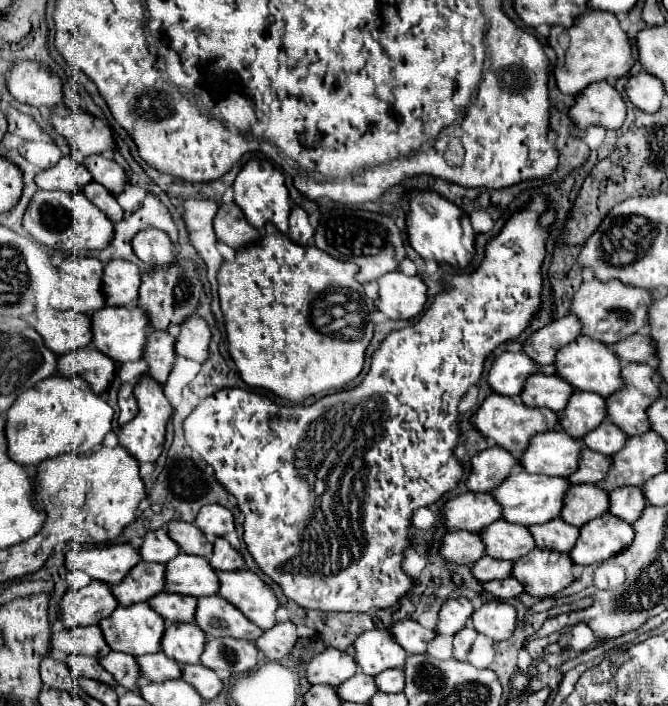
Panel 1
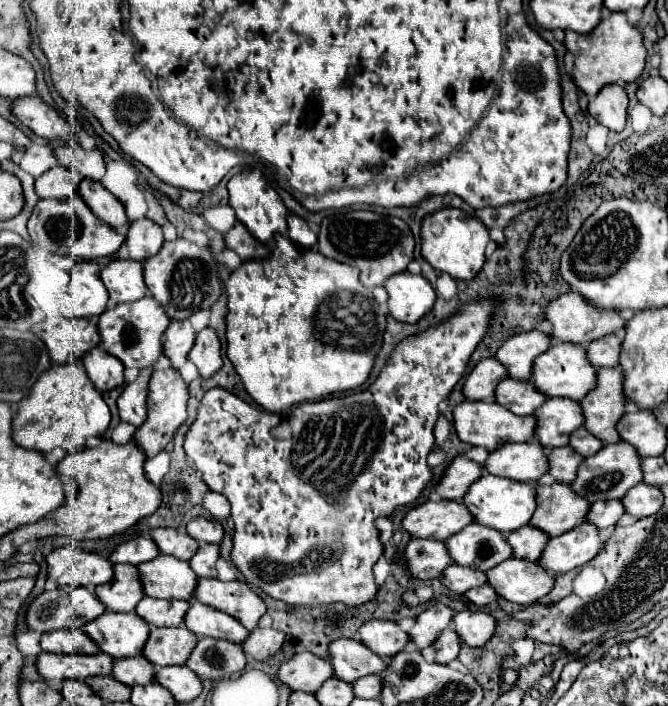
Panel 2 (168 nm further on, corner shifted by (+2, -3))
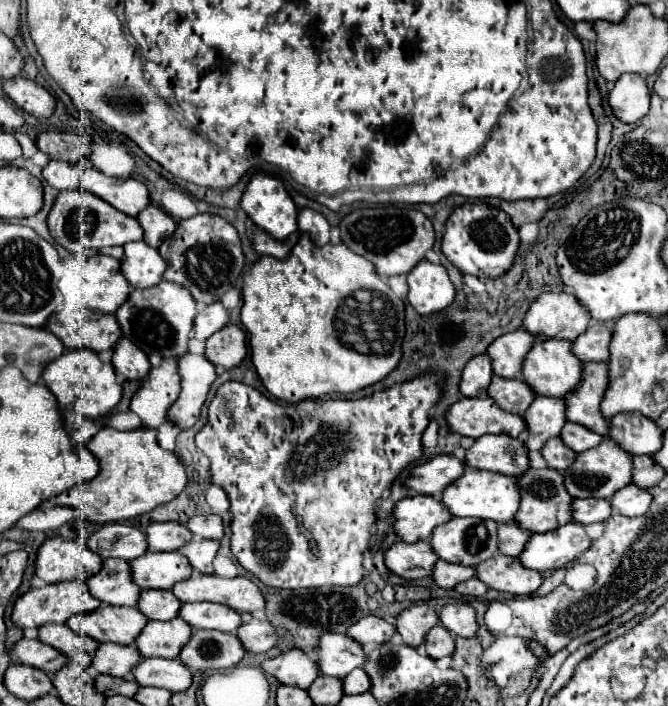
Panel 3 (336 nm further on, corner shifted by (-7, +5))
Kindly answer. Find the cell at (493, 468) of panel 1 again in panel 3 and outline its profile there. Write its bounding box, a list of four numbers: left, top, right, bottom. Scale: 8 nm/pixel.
[404,455,466,497]

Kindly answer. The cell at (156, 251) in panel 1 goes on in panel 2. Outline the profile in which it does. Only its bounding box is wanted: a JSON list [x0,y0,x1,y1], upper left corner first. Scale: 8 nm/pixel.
[125,219,165,259]

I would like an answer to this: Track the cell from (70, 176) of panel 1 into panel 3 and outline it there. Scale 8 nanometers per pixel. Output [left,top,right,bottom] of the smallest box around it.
[42,159,90,191]

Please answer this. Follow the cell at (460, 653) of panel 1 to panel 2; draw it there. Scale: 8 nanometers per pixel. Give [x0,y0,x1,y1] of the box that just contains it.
[433,627,463,665]

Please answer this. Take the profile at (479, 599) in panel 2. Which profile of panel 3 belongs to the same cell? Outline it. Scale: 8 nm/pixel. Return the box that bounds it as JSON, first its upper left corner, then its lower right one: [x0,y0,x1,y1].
[454,577,486,597]

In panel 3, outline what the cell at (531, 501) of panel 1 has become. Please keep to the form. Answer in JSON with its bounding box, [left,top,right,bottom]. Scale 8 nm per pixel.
[442,467,520,523]

